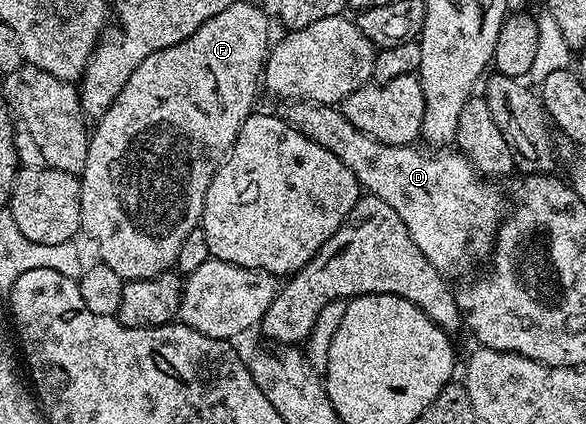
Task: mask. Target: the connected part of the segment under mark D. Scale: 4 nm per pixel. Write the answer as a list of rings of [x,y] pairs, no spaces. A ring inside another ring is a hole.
[[[289,101],[282,107],[283,120],[313,139],[313,143],[325,147],[325,151],[333,151],[370,196],[385,199],[401,215],[401,223],[405,223],[413,243],[421,247],[421,255],[444,275],[492,256],[495,236],[505,220],[503,197],[462,153],[447,147],[428,151],[415,145],[381,143],[353,127],[342,108],[333,105]]]

